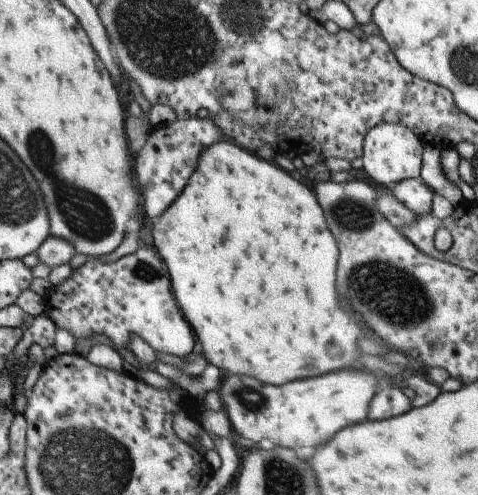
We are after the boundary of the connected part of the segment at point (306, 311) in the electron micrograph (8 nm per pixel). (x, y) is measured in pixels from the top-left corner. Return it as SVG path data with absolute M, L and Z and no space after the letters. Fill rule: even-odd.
M225 140L215 142L205 148L199 156L197 168L191 174L187 186L181 190L177 200L154 220L152 230L155 249L165 261L172 282L172 288L177 304L185 320L191 324L196 340L201 344L203 358L217 366L225 374L247 374L265 384L285 384L289 380L301 380L311 376L321 376L327 372L337 372L345 368L360 368L359 358L363 352L359 350L359 340L363 336L363 324L357 322L357 314L349 312L343 304L339 304L337 294L337 242L327 228L323 210L315 198L315 194L297 181L293 174L282 170L275 162L266 161L257 154L240 147L235 142Z

